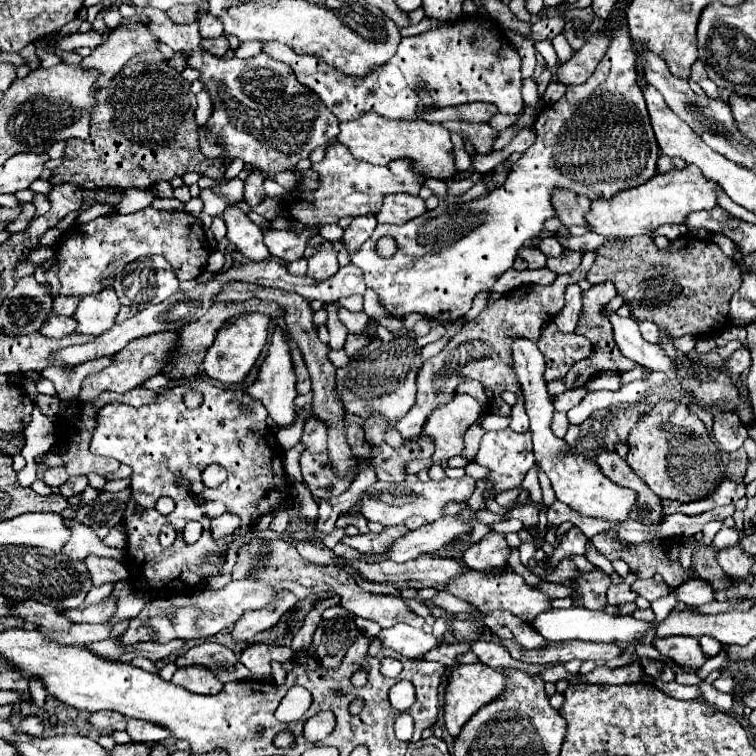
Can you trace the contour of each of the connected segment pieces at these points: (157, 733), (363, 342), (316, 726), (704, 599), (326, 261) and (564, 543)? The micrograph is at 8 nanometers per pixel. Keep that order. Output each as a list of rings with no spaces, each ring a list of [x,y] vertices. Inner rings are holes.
[[[128,719],[126,733],[132,737],[132,741],[142,743],[158,743],[170,737],[168,731],[160,731],[160,727],[152,727],[152,723],[140,723],[140,719]]]
[[[348,333],[348,337],[346,337],[346,345],[344,345],[344,349],[346,349],[346,355],[348,357],[354,357],[354,355],[358,355],[366,345],[370,343],[370,339],[368,339],[368,335],[354,335],[354,333]]]
[[[320,711],[304,723],[304,739],[310,743],[320,743],[336,727],[336,715],[332,711]]]
[[[690,579],[676,589],[676,599],[694,607],[714,601],[714,595],[716,595],[714,587],[704,579]]]
[[[322,243],[320,251],[308,259],[308,277],[312,279],[328,279],[338,271],[338,261],[336,261],[336,251],[332,249],[330,243]]]
[[[572,527],[568,531],[568,535],[558,543],[558,547],[554,551],[554,559],[562,561],[562,559],[566,559],[570,555],[584,555],[584,551],[586,551],[584,545],[586,545],[586,537],[580,533],[580,529]]]

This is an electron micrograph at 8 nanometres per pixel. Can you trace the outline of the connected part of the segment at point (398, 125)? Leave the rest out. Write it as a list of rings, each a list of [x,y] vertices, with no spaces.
[[[364,113],[358,119],[340,123],[340,133],[336,137],[338,143],[346,145],[354,159],[366,161],[372,165],[386,165],[392,159],[410,159],[416,173],[424,173],[436,179],[456,177],[454,155],[450,131],[442,125],[432,125],[426,121],[392,121],[380,115]]]

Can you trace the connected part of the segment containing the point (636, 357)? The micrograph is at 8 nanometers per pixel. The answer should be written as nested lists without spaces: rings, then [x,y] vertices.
[[[602,309],[600,313],[612,323],[614,341],[616,341],[616,345],[624,357],[628,357],[628,359],[632,359],[632,361],[636,361],[648,369],[664,371],[670,379],[674,379],[672,361],[660,353],[658,345],[652,345],[652,343],[642,339],[634,319],[620,317],[618,313],[608,313],[606,309]]]

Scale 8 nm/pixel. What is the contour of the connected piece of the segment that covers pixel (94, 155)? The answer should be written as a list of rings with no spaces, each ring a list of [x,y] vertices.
[[[156,49],[148,55],[136,55],[120,75],[116,75],[106,87],[96,91],[96,111],[92,115],[92,131],[86,141],[70,139],[66,141],[64,163],[54,169],[52,185],[56,183],[74,183],[82,189],[126,189],[138,187],[148,189],[156,181],[170,181],[188,171],[196,171],[210,179],[220,179],[224,167],[220,159],[206,159],[198,149],[198,125],[194,121],[196,99],[190,91],[190,83],[182,79],[180,73],[168,67],[168,59]]]

